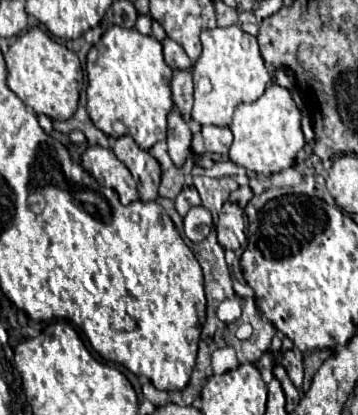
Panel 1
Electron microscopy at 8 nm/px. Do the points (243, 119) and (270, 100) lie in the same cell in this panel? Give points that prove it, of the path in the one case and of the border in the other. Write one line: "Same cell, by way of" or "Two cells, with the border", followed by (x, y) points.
Same cell, by way of (256, 113)

